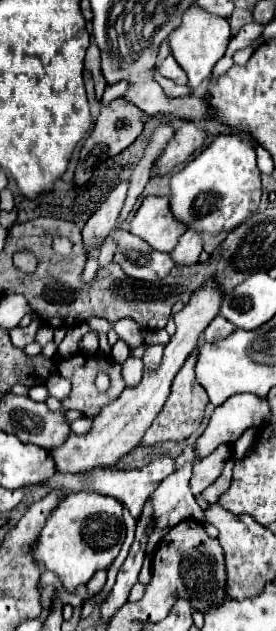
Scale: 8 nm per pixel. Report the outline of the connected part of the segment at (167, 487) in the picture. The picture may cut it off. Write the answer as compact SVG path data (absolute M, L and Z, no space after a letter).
M185 464L179 472L173 472L169 478L165 478L159 488L151 494L153 500L153 532L149 536L151 546L157 544L167 532L171 530L175 524L179 524L181 520L193 518L199 520L205 528L205 532L213 538L217 538L217 528L213 524L207 524L205 516L203 516L203 508L195 502L195 498L191 496L189 490L189 478L191 478L191 466Z

